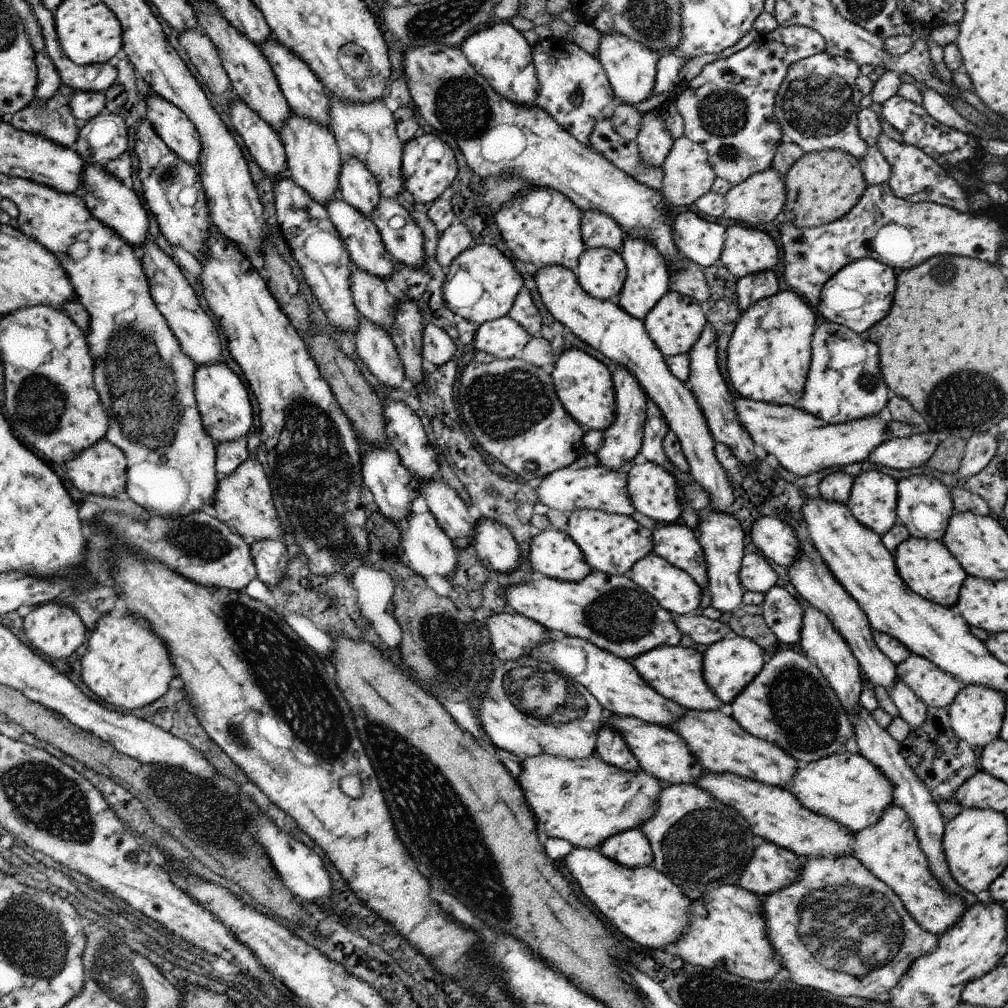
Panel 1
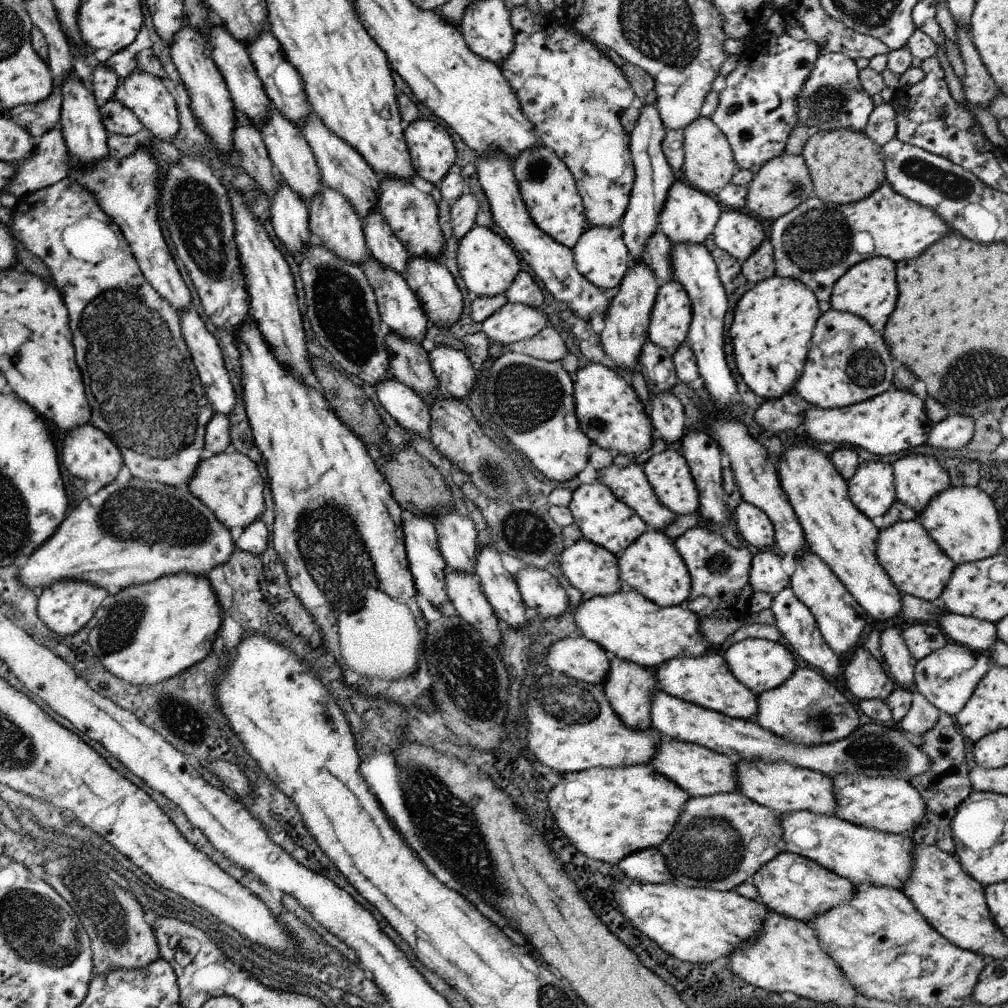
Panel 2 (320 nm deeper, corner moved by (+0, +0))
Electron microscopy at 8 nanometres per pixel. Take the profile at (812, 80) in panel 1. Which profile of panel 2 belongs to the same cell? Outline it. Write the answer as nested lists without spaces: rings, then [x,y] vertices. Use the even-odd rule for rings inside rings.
[[[820,52],[809,79],[799,96],[800,123],[813,131],[829,131],[837,128],[851,128],[863,131],[871,112],[876,108],[871,94],[861,88],[860,71],[855,60],[843,54]]]

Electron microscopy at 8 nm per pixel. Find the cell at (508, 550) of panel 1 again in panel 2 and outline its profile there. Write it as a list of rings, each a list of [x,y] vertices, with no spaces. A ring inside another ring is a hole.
[[[523,566],[516,574],[517,587],[531,613],[545,620],[571,611],[568,593],[548,571]]]

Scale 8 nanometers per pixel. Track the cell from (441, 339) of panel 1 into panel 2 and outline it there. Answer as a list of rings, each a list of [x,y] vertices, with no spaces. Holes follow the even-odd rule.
[[[438,344],[428,357],[442,392],[467,404],[478,375],[470,359],[448,344]]]

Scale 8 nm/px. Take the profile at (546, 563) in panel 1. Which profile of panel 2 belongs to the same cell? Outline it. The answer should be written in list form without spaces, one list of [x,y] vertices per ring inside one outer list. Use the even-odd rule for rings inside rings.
[[[584,538],[563,550],[561,569],[570,584],[583,594],[583,598],[611,595],[621,590],[618,555]]]

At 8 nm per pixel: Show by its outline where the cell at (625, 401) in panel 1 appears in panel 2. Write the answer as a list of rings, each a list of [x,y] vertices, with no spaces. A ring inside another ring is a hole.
[[[635,262],[621,280],[618,293],[612,298],[605,312],[605,326],[600,334],[601,344],[605,354],[613,360],[615,368],[622,374],[630,369],[638,370],[635,366],[639,364],[638,356],[644,343],[649,340],[648,327],[660,285],[650,264]]]

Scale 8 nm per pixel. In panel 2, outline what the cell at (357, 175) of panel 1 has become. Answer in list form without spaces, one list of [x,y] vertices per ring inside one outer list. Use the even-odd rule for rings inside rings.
[[[378,211],[372,212],[362,221],[371,256],[387,269],[400,274],[406,271],[410,253],[383,215]]]

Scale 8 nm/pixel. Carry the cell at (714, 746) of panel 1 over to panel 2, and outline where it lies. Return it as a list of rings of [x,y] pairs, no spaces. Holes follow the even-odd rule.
[[[738,761],[737,777],[740,792],[780,816],[798,811],[819,815],[835,814],[837,800],[833,780],[821,772],[803,769],[786,761]]]

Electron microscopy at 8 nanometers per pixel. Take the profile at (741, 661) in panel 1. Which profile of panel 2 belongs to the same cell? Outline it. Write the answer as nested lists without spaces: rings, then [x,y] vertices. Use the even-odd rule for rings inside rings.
[[[744,639],[734,643],[724,655],[733,675],[758,696],[782,686],[796,670],[796,659],[787,647],[766,639]]]

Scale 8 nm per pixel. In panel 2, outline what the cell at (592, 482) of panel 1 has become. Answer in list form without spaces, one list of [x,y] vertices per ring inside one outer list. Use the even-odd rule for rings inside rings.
[[[614,464],[599,466],[597,471],[596,481],[608,485],[616,498],[632,508],[648,528],[664,531],[678,516],[660,502],[638,464],[625,468],[619,468]]]

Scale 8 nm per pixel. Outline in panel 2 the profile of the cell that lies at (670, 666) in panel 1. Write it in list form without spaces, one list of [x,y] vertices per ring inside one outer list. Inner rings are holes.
[[[706,652],[701,657],[673,658],[655,670],[658,688],[678,699],[725,714],[733,719],[753,720],[758,712],[758,695],[741,683],[731,671],[727,660]]]

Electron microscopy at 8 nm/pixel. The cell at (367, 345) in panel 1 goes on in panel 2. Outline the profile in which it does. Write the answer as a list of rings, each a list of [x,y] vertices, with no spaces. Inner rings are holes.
[[[389,378],[374,388],[386,412],[400,426],[430,440],[431,410],[421,396],[394,378]]]

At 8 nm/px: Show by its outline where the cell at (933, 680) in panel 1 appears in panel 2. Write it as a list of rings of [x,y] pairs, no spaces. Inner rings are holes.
[[[953,643],[931,652],[917,661],[914,671],[914,691],[918,691],[942,713],[957,715],[970,697],[980,680],[990,670],[990,660],[986,654],[969,649],[967,646]]]

